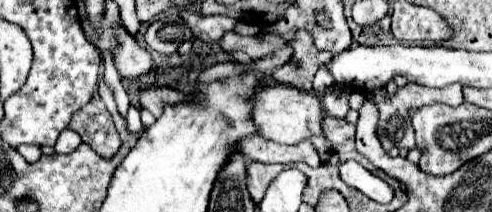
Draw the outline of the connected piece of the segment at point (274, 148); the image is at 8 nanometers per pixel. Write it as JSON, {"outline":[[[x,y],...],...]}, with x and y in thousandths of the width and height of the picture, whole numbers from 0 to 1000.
{"outline":[[[508,642],[504,660],[492,660],[488,717],[516,764],[573,764],[573,774],[622,764],[634,792],[650,783],[648,726],[638,679],[626,660],[606,689],[581,689],[541,660],[537,642]]]}

